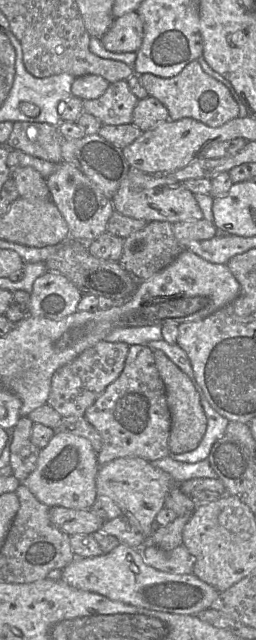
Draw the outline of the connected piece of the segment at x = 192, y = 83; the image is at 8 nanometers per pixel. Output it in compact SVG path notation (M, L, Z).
M197 60L188 63L174 77L162 78L145 73L138 75L138 79L148 95L156 98L166 107L170 120L191 118L209 127L220 127L239 117L239 104L235 101L229 89L206 74Z

